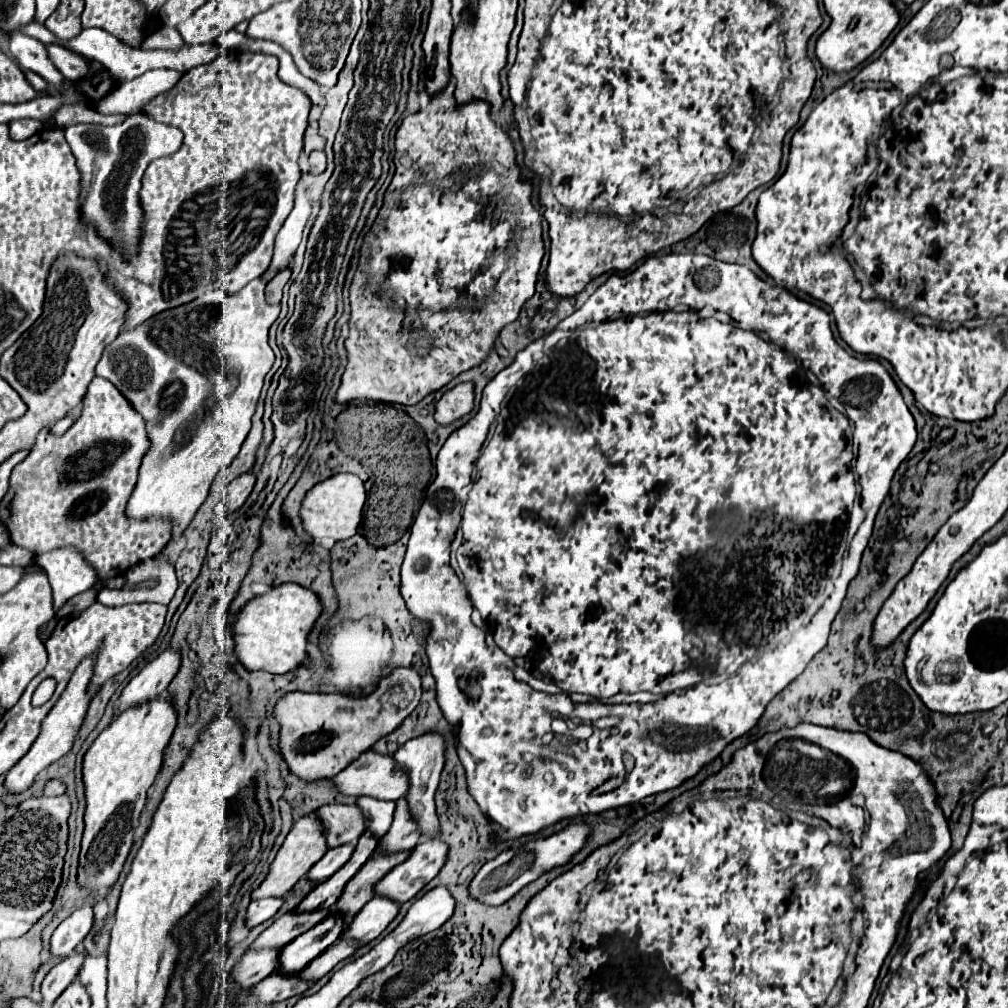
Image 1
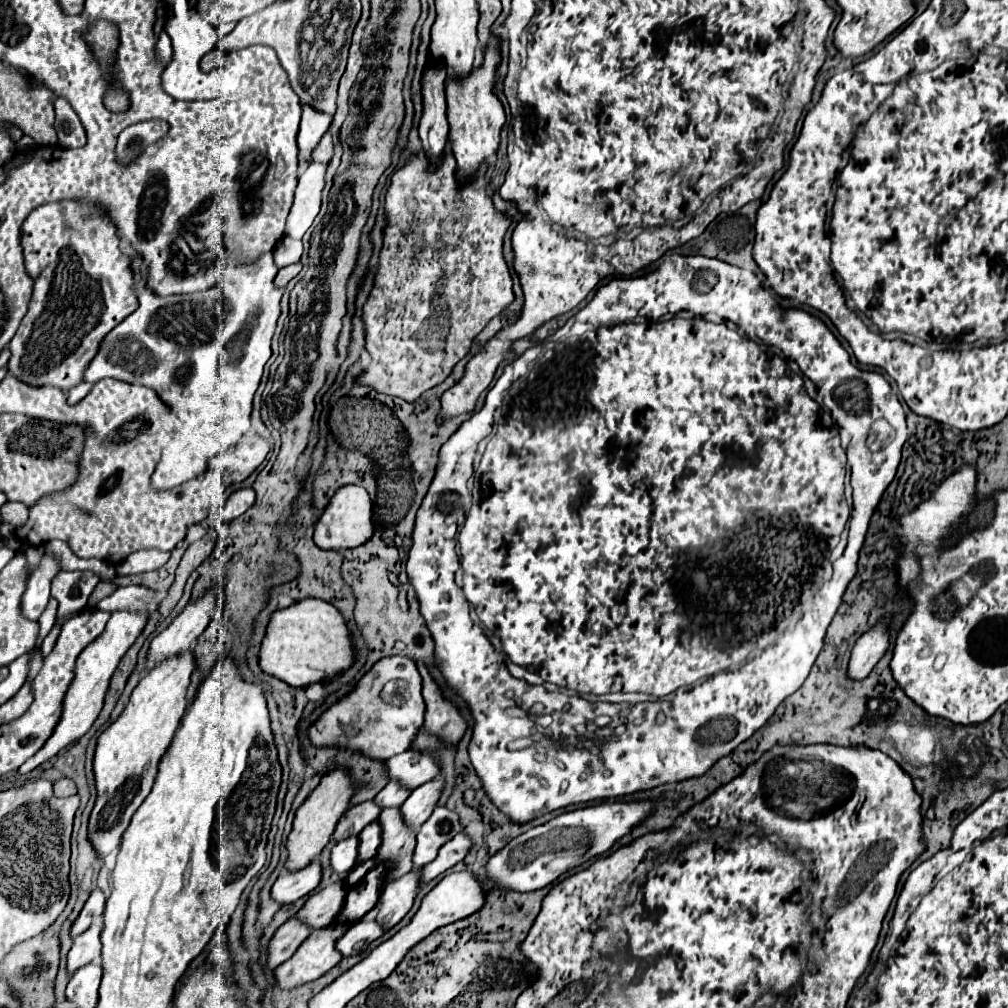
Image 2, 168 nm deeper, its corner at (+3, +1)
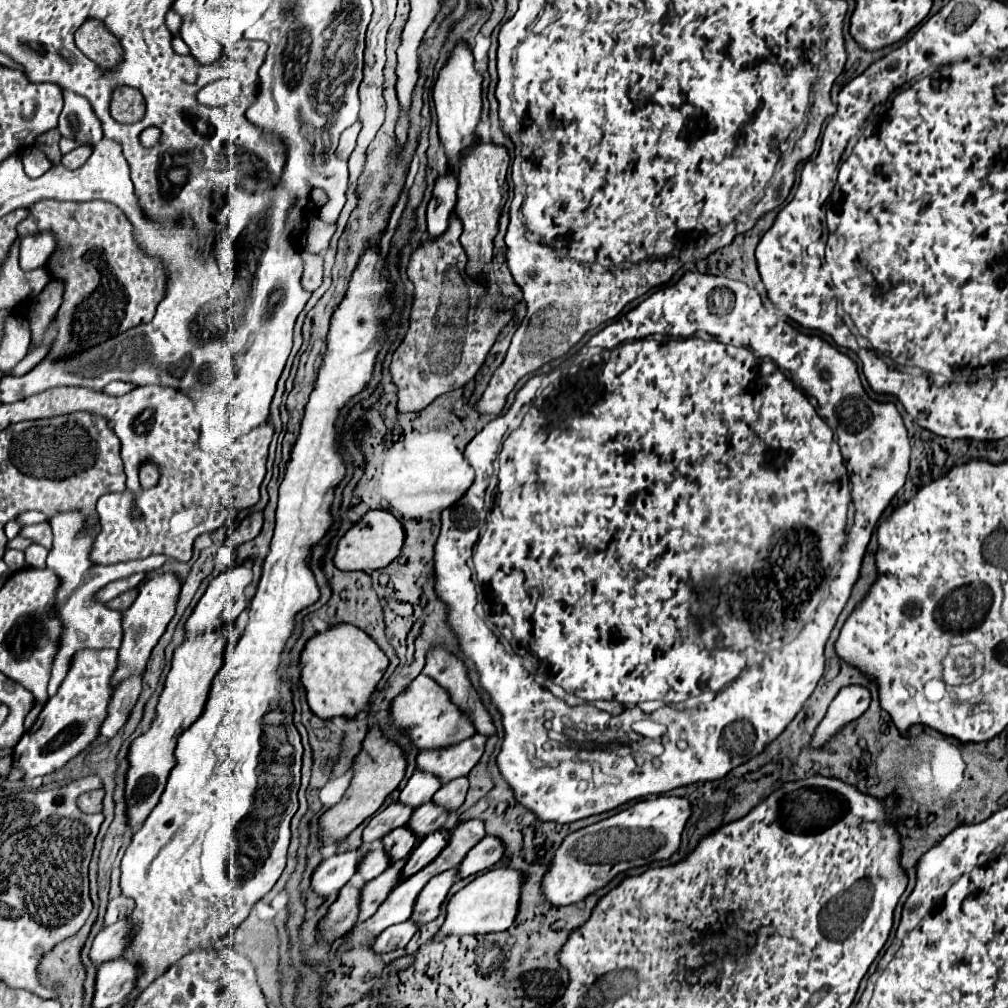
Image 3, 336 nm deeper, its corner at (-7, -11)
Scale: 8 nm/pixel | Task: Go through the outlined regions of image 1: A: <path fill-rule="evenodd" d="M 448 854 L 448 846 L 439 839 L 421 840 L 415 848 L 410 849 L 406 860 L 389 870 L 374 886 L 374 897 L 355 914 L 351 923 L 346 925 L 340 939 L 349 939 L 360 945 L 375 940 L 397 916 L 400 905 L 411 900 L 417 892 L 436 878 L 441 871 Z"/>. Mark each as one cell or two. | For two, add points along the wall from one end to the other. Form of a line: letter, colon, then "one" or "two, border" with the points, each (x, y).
A: two, border (374, 897), (376, 895), (387, 897), (399, 905)

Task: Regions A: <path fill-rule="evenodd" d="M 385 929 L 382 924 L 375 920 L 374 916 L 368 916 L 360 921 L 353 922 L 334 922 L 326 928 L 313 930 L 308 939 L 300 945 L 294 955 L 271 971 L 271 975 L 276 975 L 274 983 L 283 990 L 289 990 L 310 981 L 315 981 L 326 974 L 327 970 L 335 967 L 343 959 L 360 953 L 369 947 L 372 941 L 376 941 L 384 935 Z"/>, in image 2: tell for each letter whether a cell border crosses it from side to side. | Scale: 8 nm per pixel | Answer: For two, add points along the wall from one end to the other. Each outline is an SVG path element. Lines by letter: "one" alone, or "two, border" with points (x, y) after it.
A: two, border (354, 923), (336, 941), (337, 950), (343, 956)

